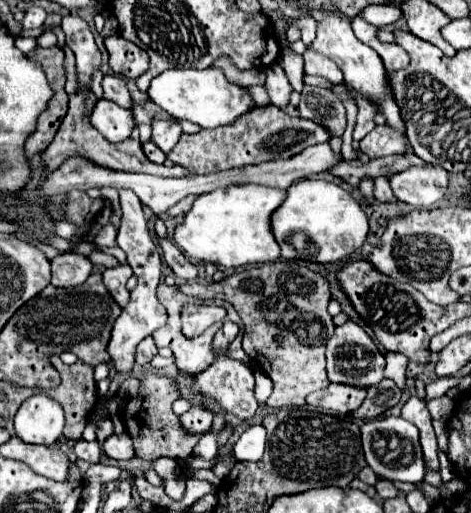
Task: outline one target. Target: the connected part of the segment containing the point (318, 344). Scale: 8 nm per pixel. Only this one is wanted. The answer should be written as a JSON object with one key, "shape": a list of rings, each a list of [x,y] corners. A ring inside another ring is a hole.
{"shape":[[[277,260],[251,266],[221,282],[205,286],[185,284],[181,290],[201,300],[227,300],[237,310],[245,326],[243,350],[253,364],[273,380],[273,394],[267,400],[269,408],[303,409],[307,394],[331,384],[325,370],[325,344],[335,332],[335,324],[333,316],[327,312],[331,288],[327,278],[319,272],[295,260]]]}

